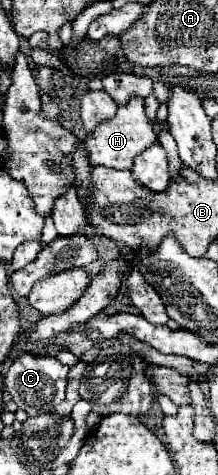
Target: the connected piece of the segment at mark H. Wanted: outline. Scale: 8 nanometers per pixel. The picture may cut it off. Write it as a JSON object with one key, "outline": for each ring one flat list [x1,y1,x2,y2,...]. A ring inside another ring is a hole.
{"outline":[[129,97,127,105,119,105,113,119,97,125,85,139,85,147,89,151,91,165,103,165,111,169,129,169,133,165,133,157,137,157,141,151,151,147,157,141,157,135,145,115,143,109,143,97]]}

